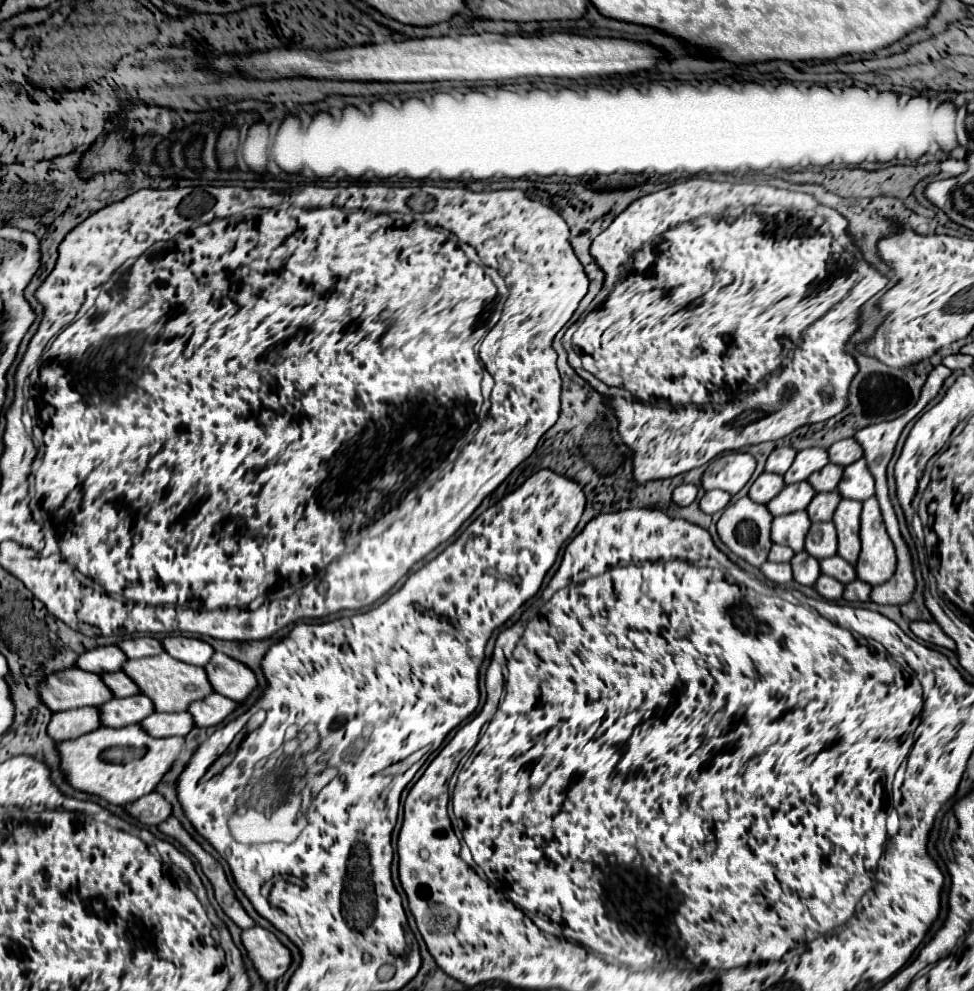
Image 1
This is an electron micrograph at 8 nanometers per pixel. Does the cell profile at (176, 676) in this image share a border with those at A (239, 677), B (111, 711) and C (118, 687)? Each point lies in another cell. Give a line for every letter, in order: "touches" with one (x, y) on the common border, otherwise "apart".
A: touches (209, 679)
B: touches (150, 699)
C: touches (133, 679)

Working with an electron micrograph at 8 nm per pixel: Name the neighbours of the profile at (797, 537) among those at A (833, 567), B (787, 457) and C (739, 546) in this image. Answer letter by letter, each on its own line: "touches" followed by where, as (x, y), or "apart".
A: apart
B: apart
C: touches (771, 531)

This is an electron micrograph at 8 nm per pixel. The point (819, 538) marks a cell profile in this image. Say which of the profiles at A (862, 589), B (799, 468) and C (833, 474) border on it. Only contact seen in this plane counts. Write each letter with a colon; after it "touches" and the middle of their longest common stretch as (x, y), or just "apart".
A: apart
B: apart
C: apart

